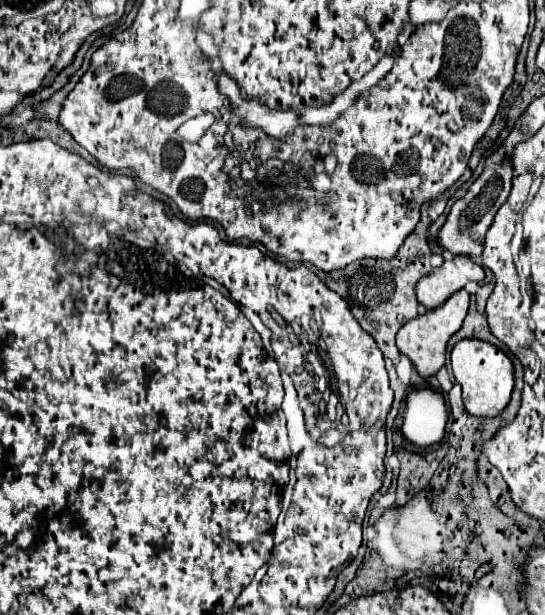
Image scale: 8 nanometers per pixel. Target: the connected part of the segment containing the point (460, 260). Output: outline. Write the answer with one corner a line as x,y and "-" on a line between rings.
455,255
453,259
447,259
439,269
423,275
417,283
417,299
427,309
439,307
449,295
463,289
469,281
483,281
485,273
479,263
475,263
471,257

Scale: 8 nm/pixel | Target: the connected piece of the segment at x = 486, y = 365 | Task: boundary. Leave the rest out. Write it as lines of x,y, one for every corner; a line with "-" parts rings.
461,339
451,351
455,381
463,387
463,403
471,415
495,417
499,415
513,391
513,365
509,357
495,345
481,339

